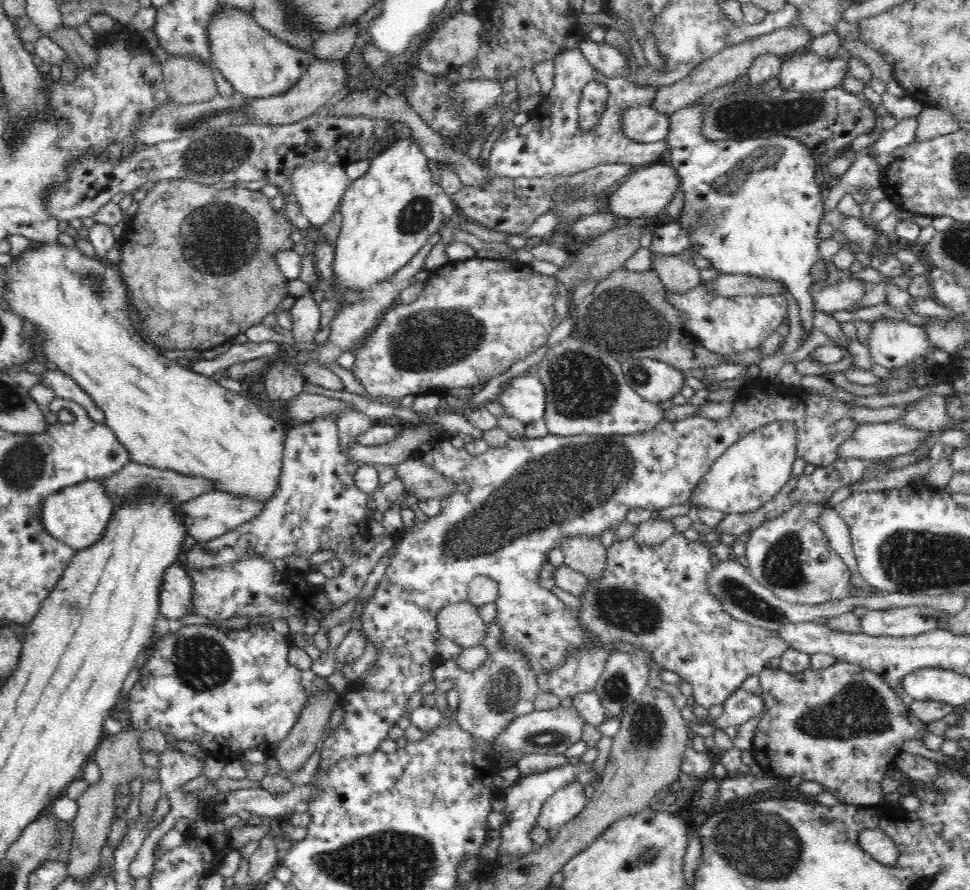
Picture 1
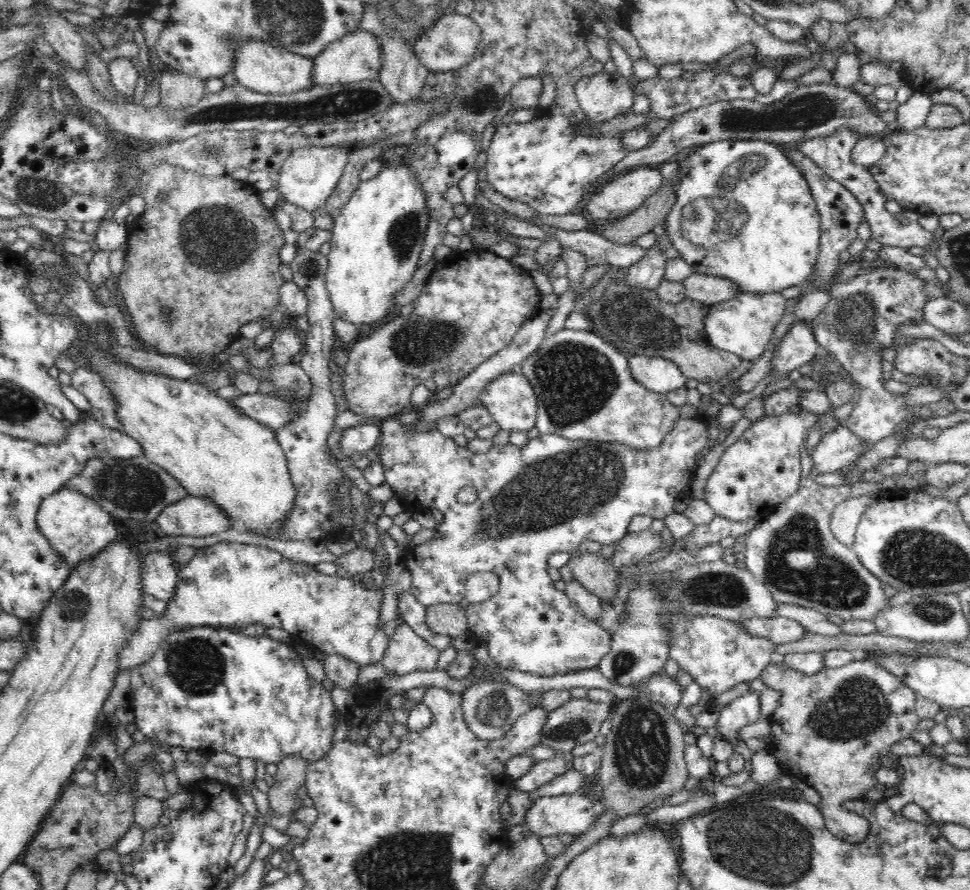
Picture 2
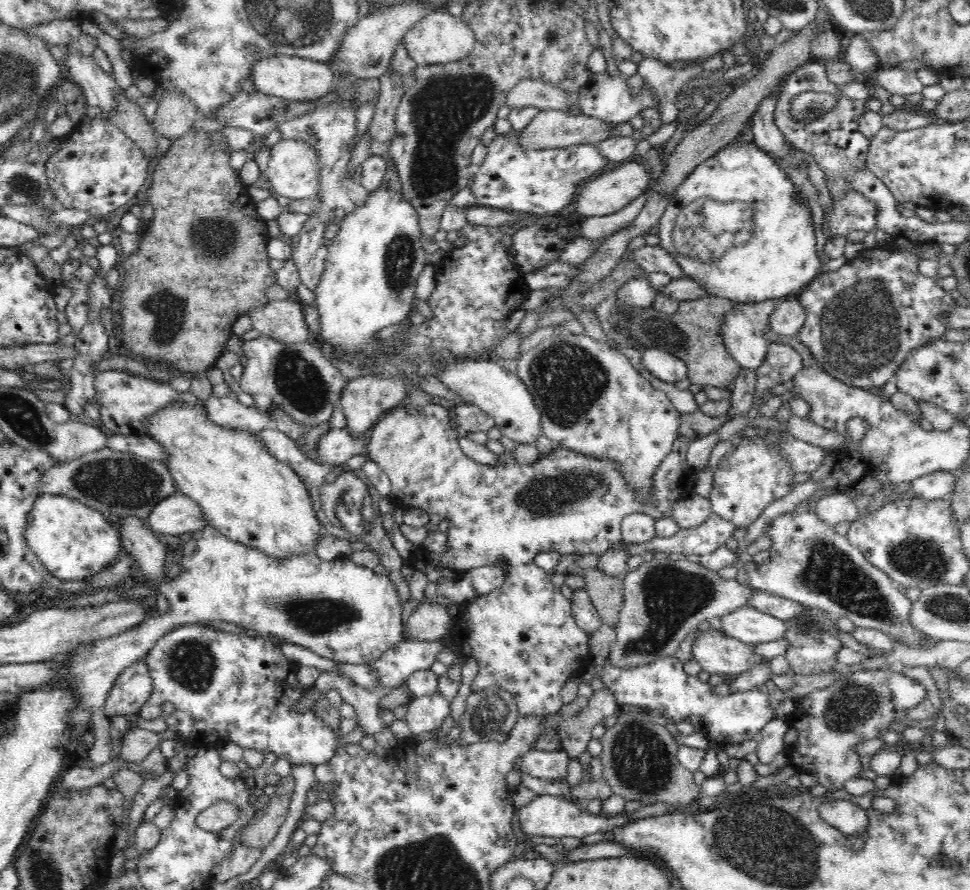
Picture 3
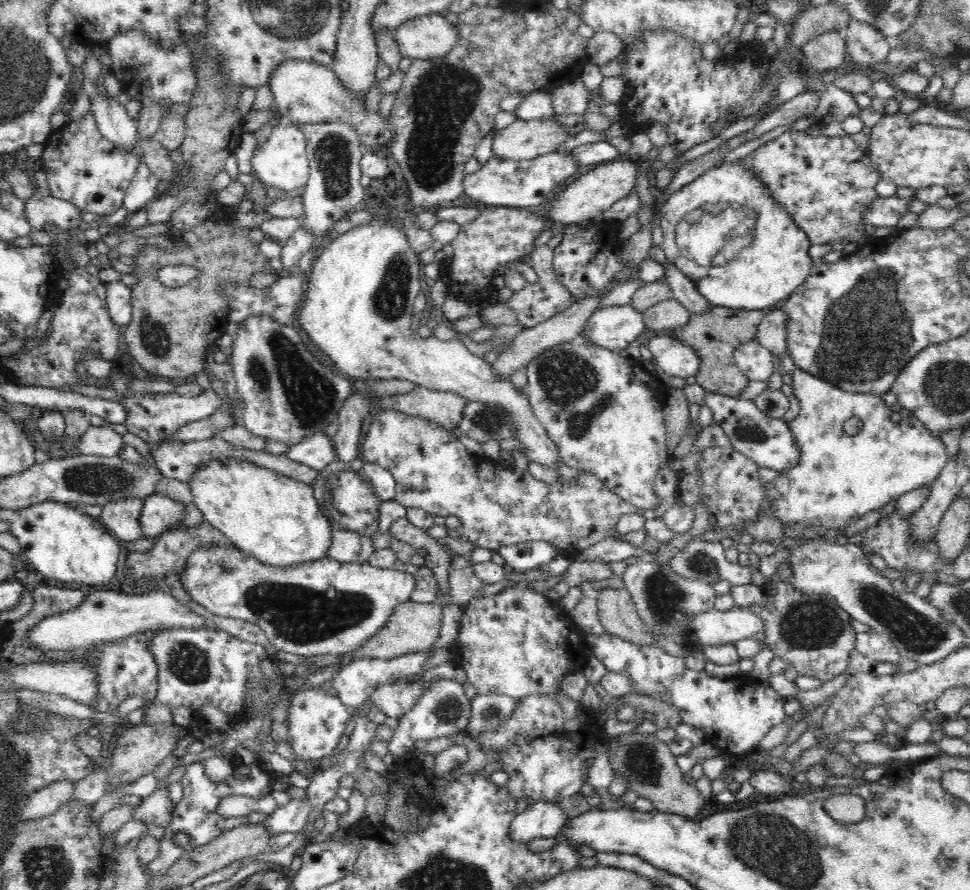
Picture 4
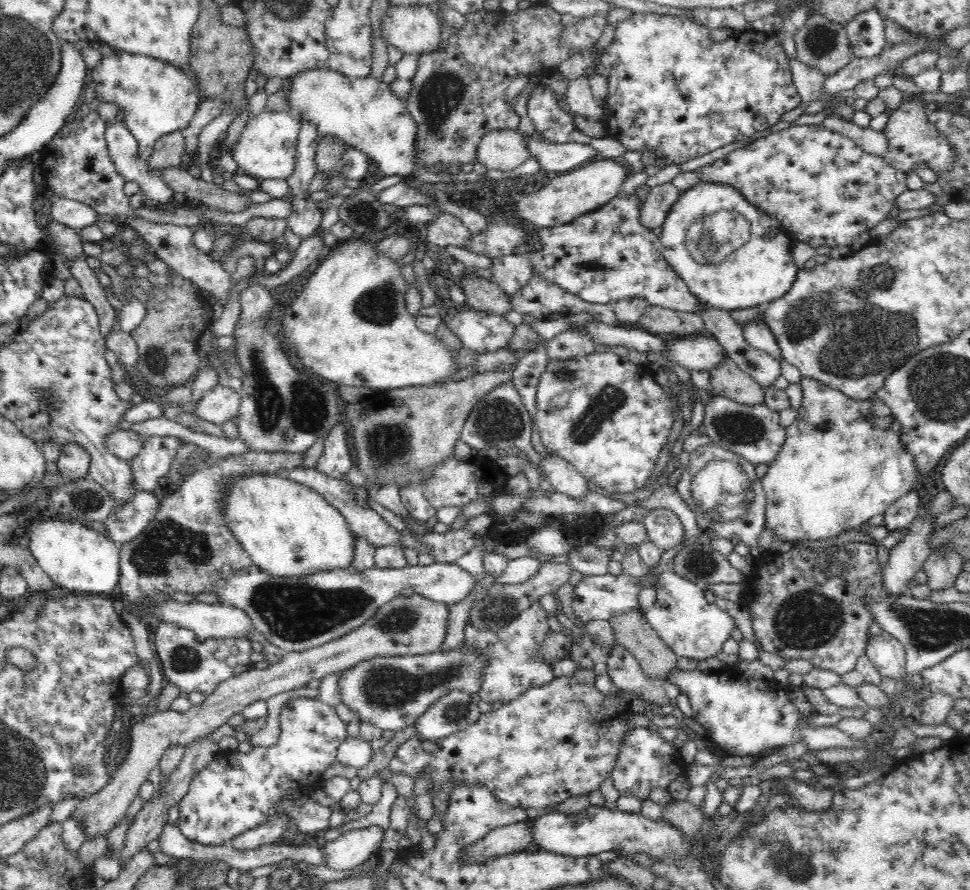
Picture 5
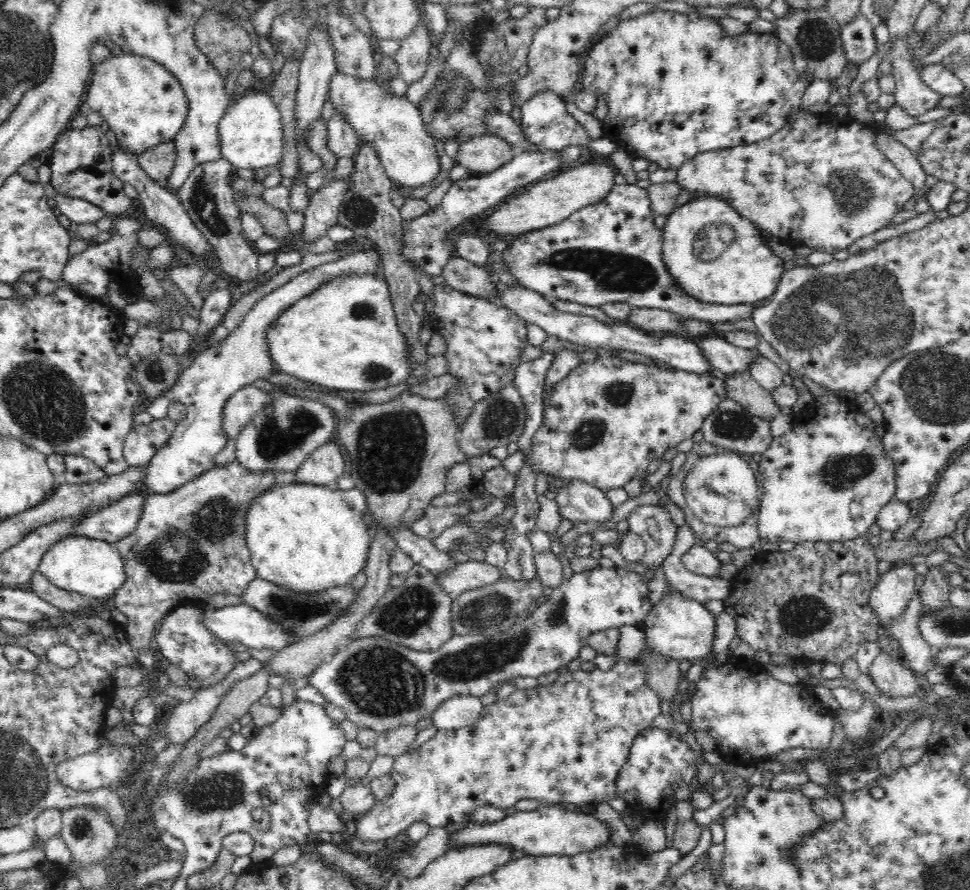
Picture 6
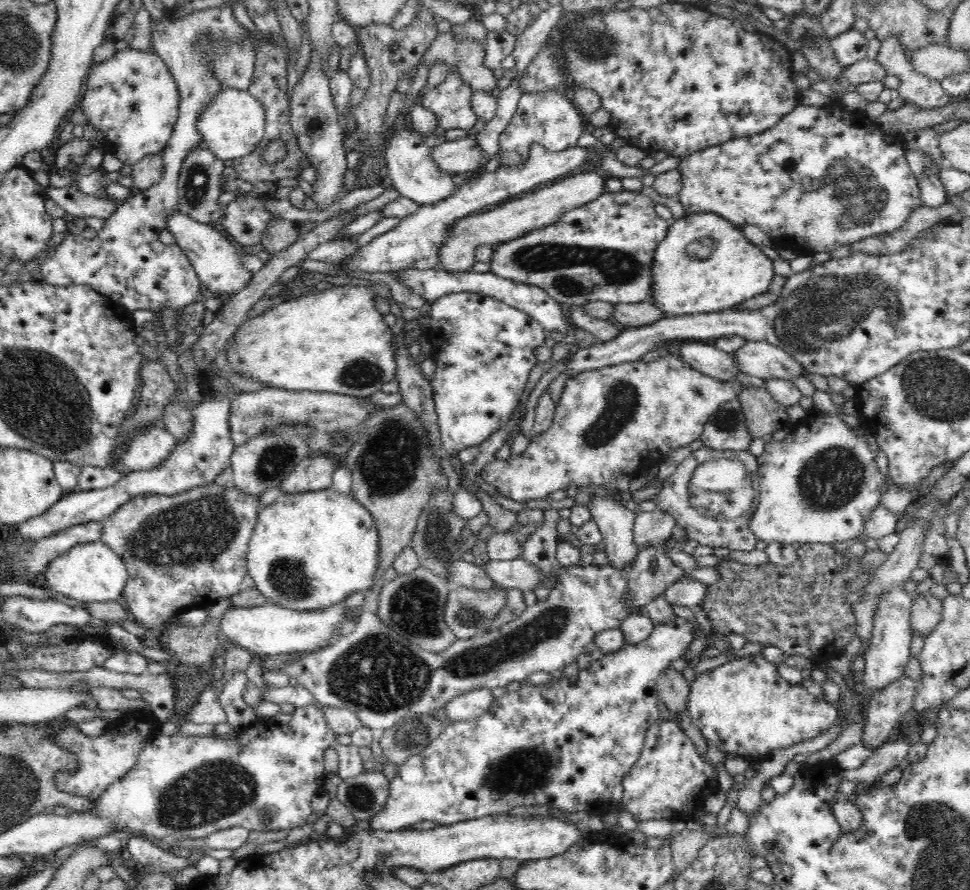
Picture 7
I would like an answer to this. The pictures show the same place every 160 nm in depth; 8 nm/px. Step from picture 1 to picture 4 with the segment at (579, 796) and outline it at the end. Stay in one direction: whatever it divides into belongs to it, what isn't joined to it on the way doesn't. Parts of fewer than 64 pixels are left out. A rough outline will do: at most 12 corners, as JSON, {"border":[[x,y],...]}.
{"border":[[537,800],[517,814],[508,836],[525,845],[555,838],[570,817],[561,803]]}

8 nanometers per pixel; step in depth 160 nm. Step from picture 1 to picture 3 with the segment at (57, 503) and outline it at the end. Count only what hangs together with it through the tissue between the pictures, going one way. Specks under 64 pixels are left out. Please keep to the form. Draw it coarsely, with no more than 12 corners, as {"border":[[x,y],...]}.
{"border":[[35,501],[24,539],[48,573],[92,578],[121,552],[100,511]]}

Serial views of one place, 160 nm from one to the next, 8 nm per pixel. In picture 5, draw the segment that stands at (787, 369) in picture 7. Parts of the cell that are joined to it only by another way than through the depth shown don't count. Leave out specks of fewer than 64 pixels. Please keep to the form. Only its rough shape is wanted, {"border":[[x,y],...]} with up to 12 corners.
{"border":[[700,334],[668,340],[668,362],[690,370],[719,365],[727,350]]}

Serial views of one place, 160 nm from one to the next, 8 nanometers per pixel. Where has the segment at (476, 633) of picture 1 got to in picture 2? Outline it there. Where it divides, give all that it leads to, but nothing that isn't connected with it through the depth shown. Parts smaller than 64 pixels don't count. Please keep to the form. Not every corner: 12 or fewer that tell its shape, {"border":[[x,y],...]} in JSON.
{"border":[[465,604],[426,607],[438,635],[470,635]]}

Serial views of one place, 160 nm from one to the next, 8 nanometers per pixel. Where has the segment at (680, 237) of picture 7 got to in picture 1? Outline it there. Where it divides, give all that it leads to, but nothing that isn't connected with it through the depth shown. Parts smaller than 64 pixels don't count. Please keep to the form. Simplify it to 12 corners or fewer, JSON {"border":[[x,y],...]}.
{"border":[[666,136],[689,248],[784,283],[804,340],[825,206],[814,150]]}

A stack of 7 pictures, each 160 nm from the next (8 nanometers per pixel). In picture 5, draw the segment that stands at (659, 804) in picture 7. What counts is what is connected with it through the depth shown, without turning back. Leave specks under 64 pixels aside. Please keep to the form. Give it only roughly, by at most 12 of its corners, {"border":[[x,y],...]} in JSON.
{"border":[[652,726],[630,729],[612,769],[622,796],[648,799],[688,776]]}

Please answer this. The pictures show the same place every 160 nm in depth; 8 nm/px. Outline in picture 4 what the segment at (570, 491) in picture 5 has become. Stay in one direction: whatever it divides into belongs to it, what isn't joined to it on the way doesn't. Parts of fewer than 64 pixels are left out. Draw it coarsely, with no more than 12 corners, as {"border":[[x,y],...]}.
{"border":[[399,218],[318,251],[296,320],[355,384],[403,378],[560,452],[527,393],[463,342],[410,330],[422,277]]}

